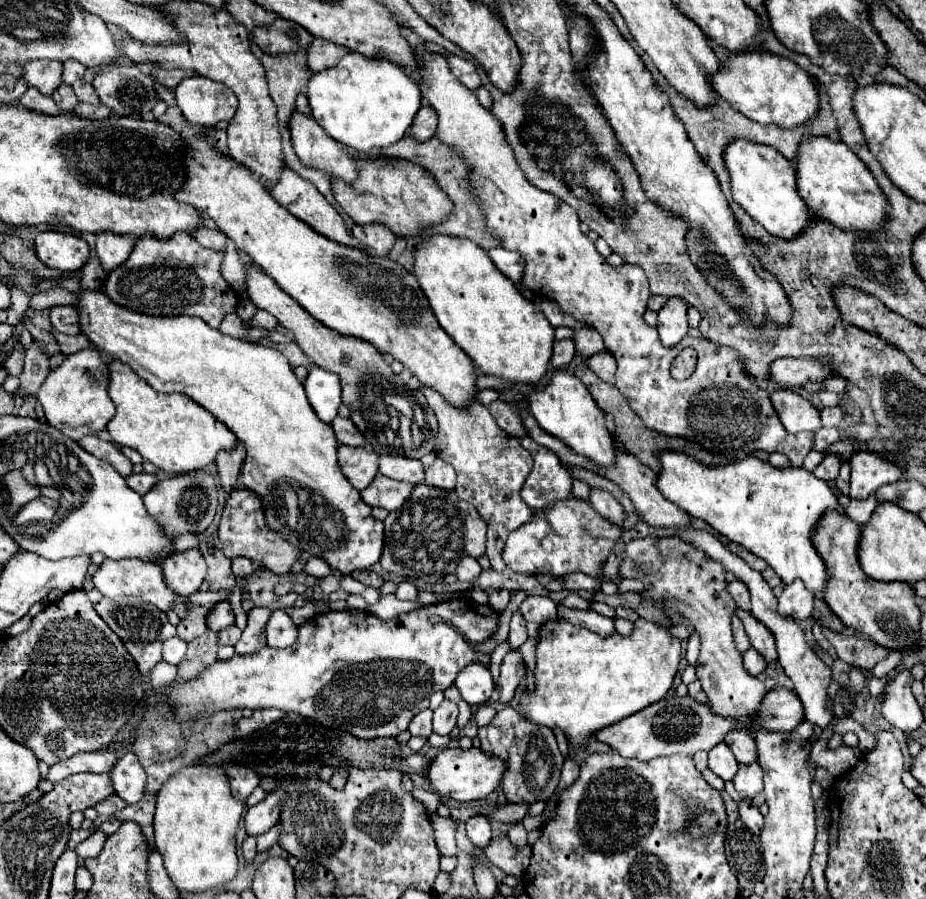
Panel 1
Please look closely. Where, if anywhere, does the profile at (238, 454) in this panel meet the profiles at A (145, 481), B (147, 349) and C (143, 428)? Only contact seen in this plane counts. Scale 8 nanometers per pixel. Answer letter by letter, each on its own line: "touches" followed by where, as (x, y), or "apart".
A: apart
B: touches (244, 458)
C: touches (224, 449)

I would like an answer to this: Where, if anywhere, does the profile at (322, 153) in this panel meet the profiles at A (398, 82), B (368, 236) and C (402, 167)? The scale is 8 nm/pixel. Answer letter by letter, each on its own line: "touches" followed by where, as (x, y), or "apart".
A: touches (328, 133)
B: apart
C: touches (346, 181)

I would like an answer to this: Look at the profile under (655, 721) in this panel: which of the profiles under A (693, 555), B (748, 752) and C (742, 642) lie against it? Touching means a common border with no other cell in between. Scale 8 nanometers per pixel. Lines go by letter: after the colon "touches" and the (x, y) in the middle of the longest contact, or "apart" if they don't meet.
A: touches (721, 716)
B: touches (728, 731)
C: apart

